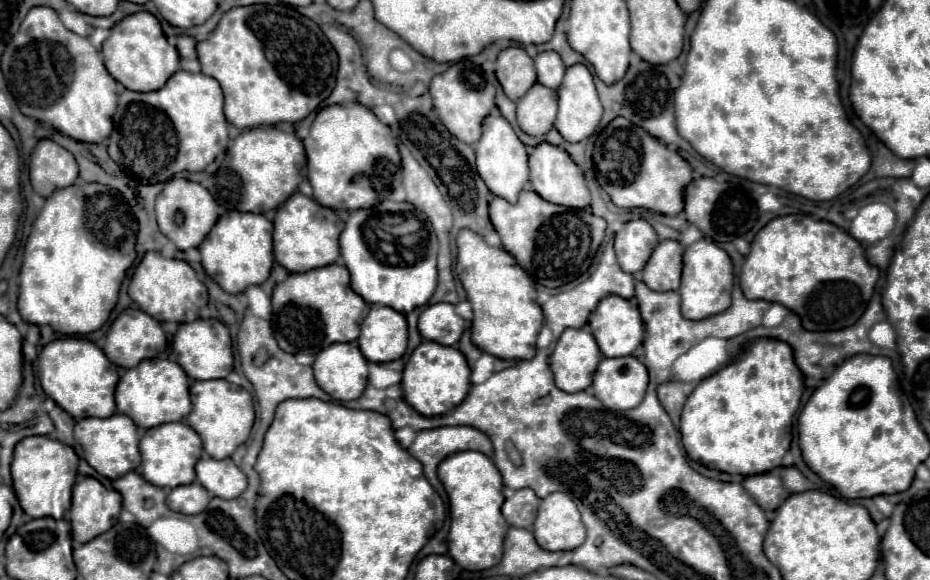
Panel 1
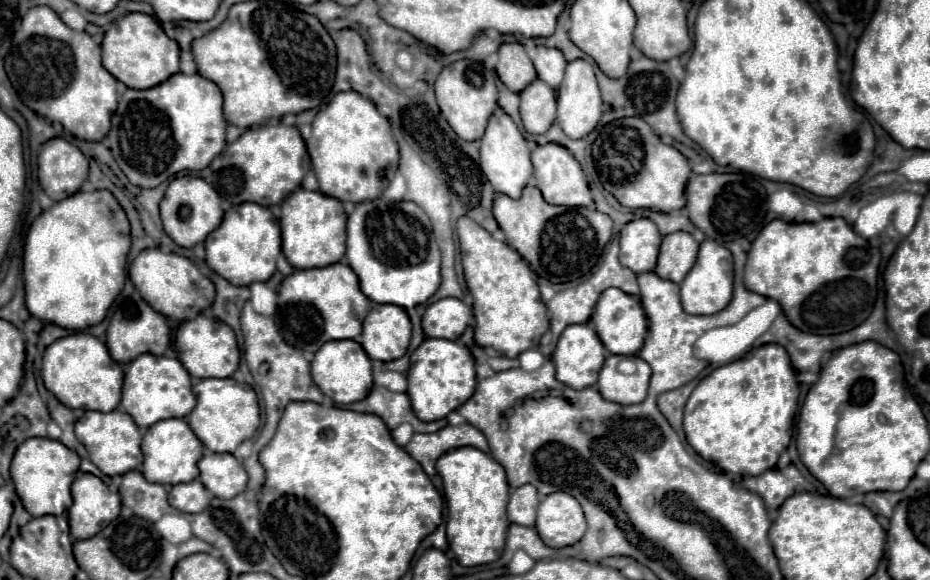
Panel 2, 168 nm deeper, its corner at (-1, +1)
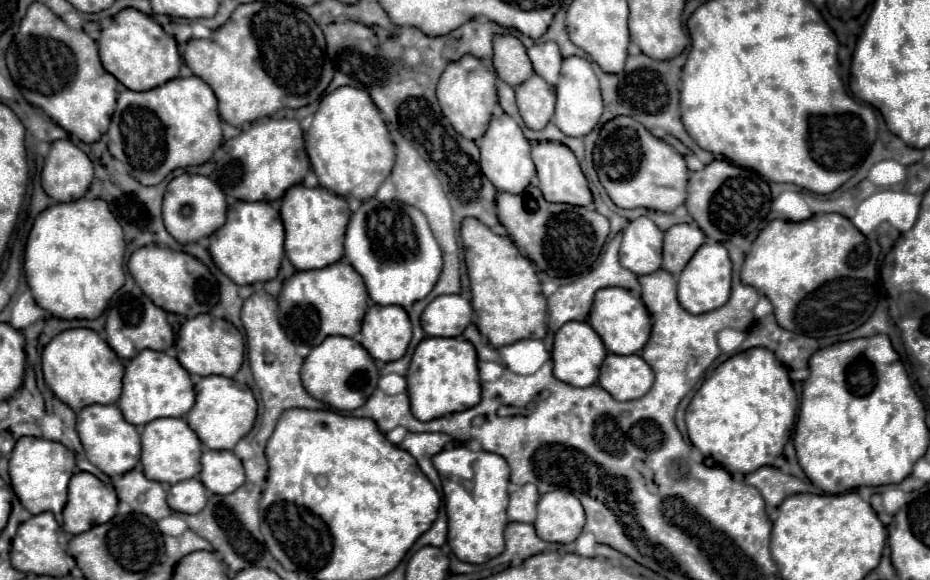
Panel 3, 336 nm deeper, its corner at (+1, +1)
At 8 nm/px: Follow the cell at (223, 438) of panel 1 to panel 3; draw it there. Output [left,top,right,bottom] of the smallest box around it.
[186,375,256,451]

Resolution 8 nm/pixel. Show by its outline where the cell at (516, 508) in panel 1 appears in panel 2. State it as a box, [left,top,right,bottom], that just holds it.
[508,485,538,525]

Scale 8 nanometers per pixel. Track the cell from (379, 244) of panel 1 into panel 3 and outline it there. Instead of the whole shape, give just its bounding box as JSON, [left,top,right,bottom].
[344,199,442,307]

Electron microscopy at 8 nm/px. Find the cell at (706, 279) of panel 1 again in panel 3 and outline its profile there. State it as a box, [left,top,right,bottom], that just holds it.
[678,243,732,313]

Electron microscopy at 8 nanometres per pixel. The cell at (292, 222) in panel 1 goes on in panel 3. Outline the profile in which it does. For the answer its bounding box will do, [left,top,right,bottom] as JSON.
[280,185,350,269]

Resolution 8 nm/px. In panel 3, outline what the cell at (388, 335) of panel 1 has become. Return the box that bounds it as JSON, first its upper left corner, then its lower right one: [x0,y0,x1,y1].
[362,305,412,361]

